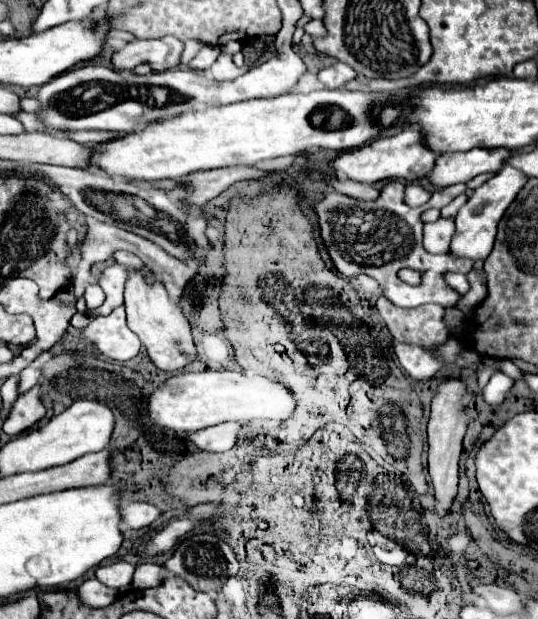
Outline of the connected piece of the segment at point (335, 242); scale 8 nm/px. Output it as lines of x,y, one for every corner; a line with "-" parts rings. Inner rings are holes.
391,180
383,186
377,200
363,202
349,198
339,192
327,192
319,202
313,204
313,210
319,220
319,234
329,252
333,266
339,274
347,276
347,264
355,264
353,274
365,272
367,276
375,278
383,290
383,296
389,298
395,306
401,308
417,308
427,302
441,304
451,308
457,304
459,294
451,290
443,274
445,272
469,272
475,262
467,258
453,258
453,254
429,254
423,248
423,220
421,214
425,210
409,208
403,202
403,184
-
401,268
413,268
423,274
421,286
409,286
399,280
397,272

